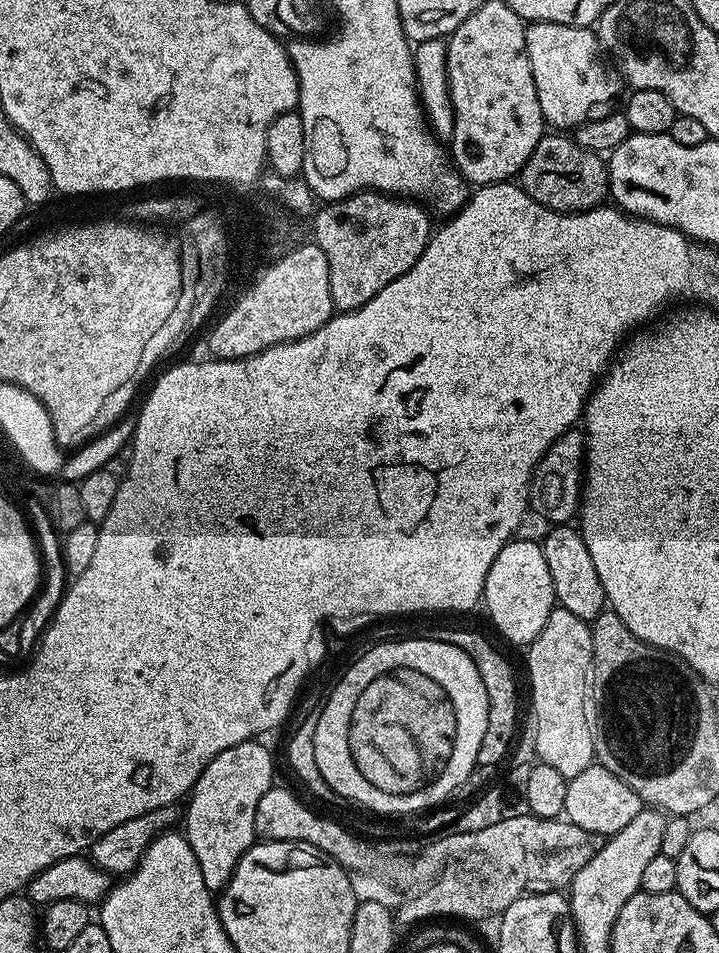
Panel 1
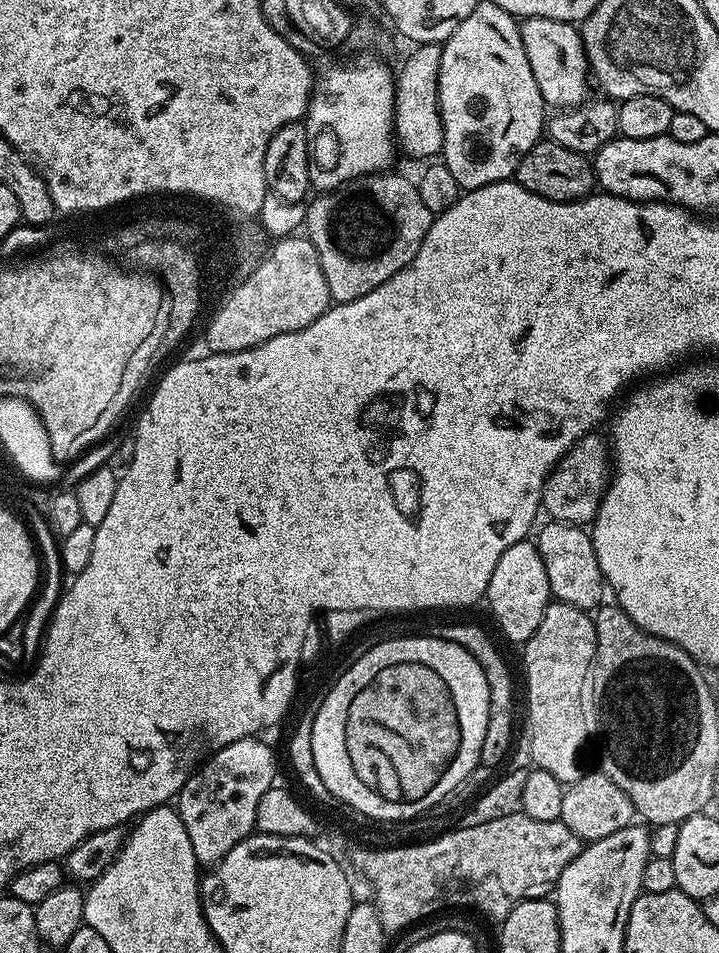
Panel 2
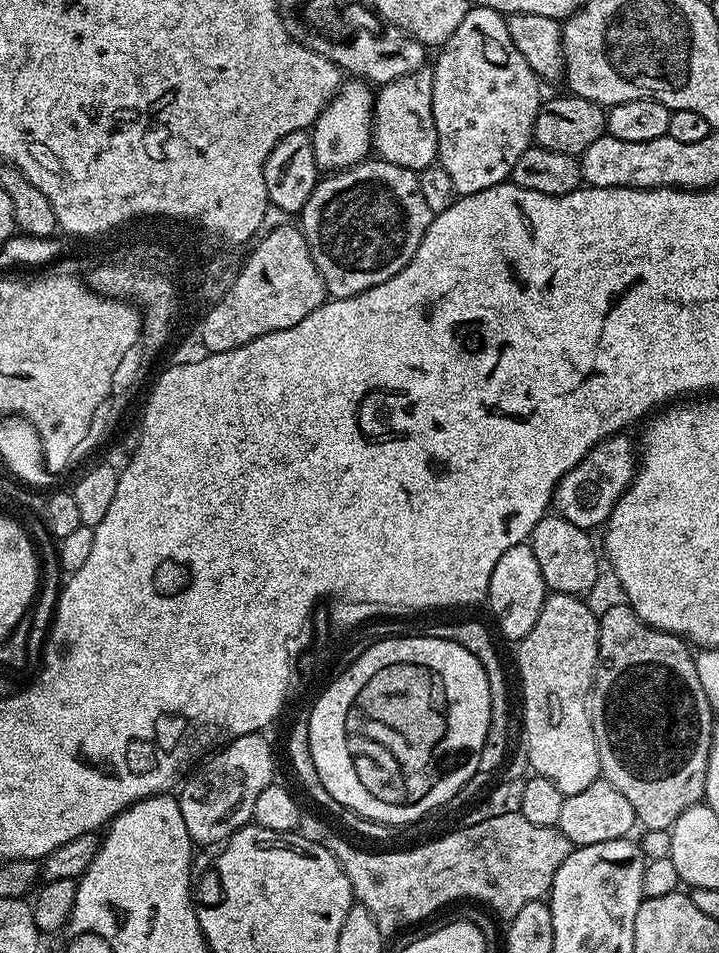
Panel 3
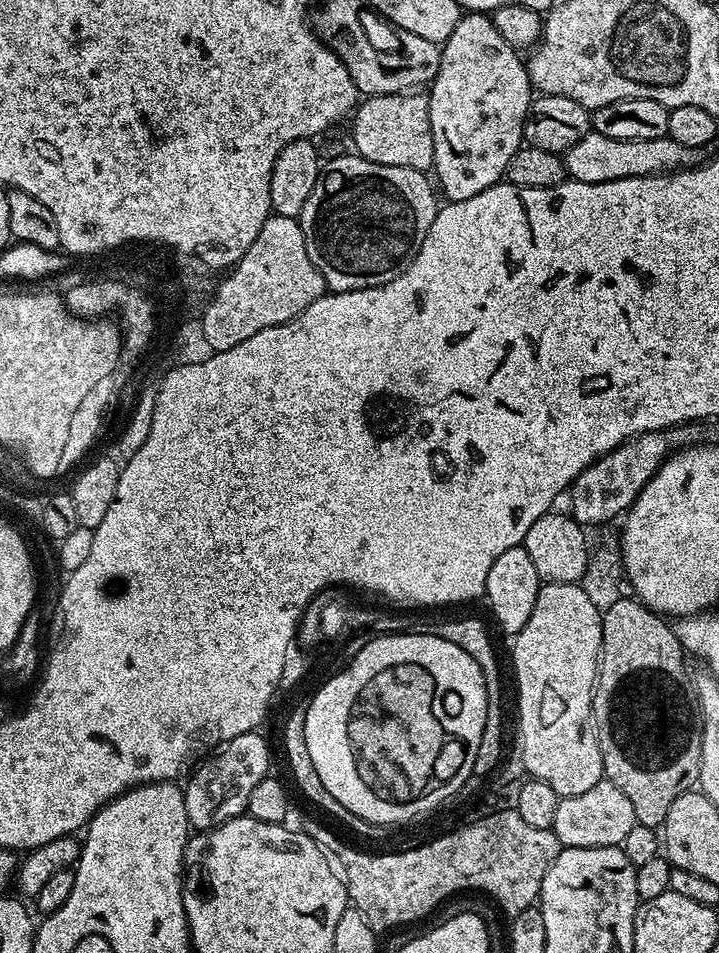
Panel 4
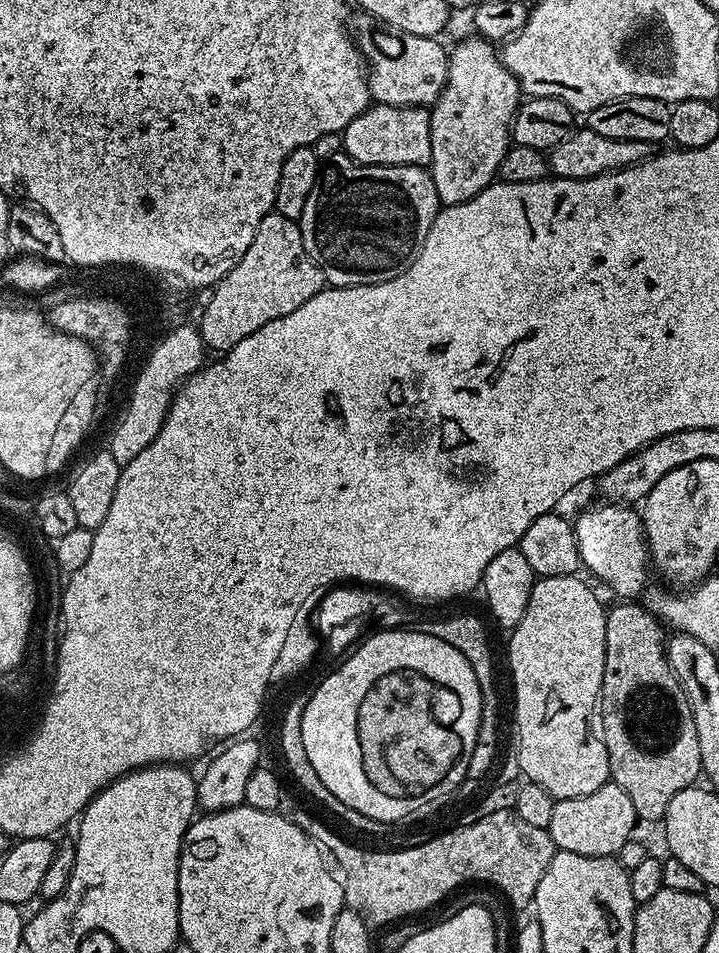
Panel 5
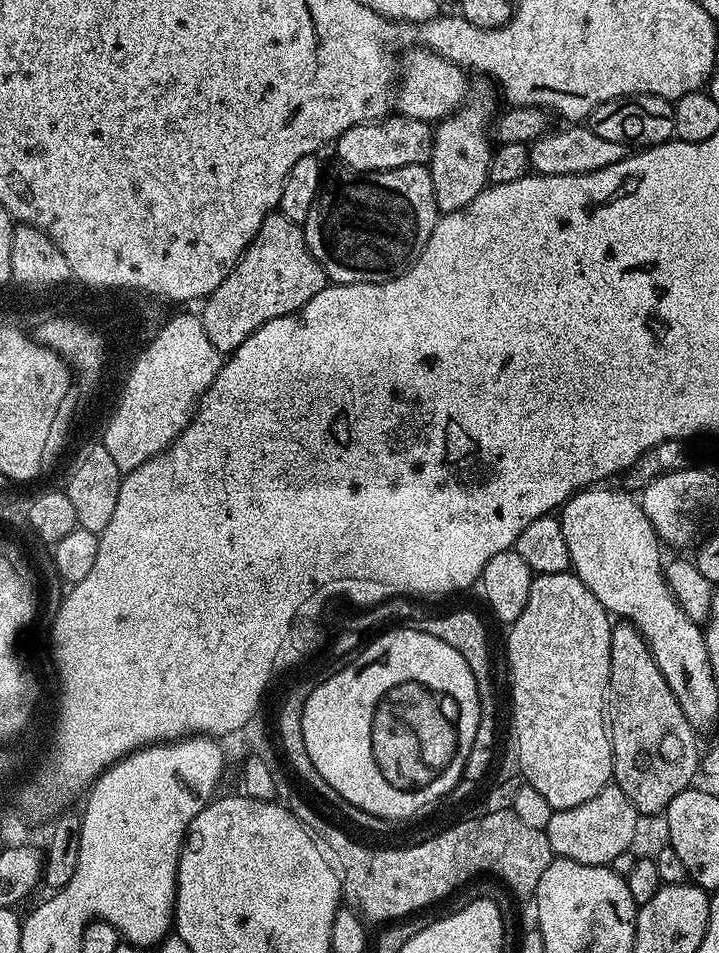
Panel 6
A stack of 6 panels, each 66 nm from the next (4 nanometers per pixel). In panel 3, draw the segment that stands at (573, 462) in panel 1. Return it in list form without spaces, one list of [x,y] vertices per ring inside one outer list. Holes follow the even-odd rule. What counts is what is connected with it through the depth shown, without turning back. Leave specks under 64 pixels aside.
[[[628,434],[607,436],[595,444],[582,458],[582,462],[578,462],[578,466],[574,466],[556,484],[556,490],[552,493],[555,515],[585,530],[607,525],[614,506],[636,479],[637,467],[638,460],[634,448],[632,452],[632,440]]]

